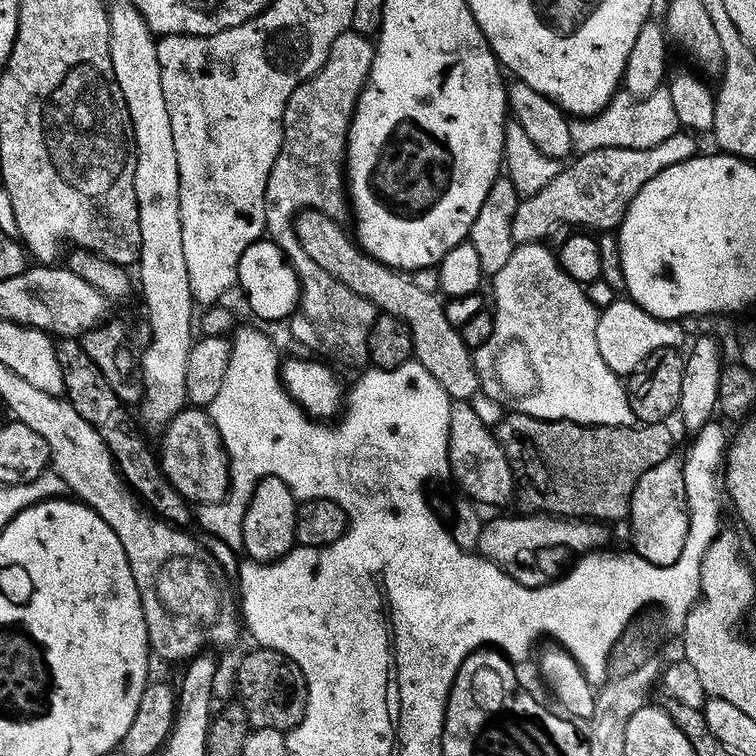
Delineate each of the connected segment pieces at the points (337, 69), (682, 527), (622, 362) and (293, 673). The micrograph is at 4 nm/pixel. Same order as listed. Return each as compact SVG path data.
M349 30L338 34L338 38L334 38L334 42L330 46L330 54L326 54L326 62L309 80L303 80L286 102L282 146L268 175L264 191L264 222L267 239L274 241L282 249L284 255L288 257L292 269L296 271L296 276L300 279L300 298L286 327L292 331L293 338L302 347L312 351L309 353L315 354L333 365L345 364L346 367L358 368L357 370L363 369L369 363L368 339L370 330L376 321L378 309L366 298L359 297L358 294L347 289L342 282L332 278L313 259L304 256L302 246L299 245L295 234L293 217L303 208L321 211L322 214L339 222L344 220L344 215L346 217L349 215L350 201L346 191L348 127L352 125L352 115L364 89L364 84L368 80L375 53L373 41L361 32Z
M679 455L667 456L658 466L646 470L634 486L632 501L628 507L627 523L632 523L631 551L654 562L654 566L670 566L678 562L682 546L690 543L688 534L688 495L684 481L684 460Z
M618 298L610 306L599 309L596 318L596 333L598 334L598 354L602 354L602 362L610 366L616 376L627 378L640 369L640 364L654 350L681 347L684 340L683 323L674 320L663 320L638 306L627 298Z
M253 647L253 652L248 652L240 660L236 668L236 692L238 703L248 715L248 722L252 728L277 728L279 732L287 733L288 729L298 726L302 722L306 710L306 694L308 685L304 683L298 666L286 654L273 648Z

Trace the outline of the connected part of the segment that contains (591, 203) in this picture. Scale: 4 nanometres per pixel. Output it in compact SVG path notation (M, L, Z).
M678 130L670 138L666 138L666 142L658 142L658 146L650 146L649 148L603 148L602 150L590 150L589 152L579 153L579 155L577 155L575 157L575 159L573 159L571 161L571 163L569 163L567 166L561 167L560 173L558 174L558 178L554 178L550 182L546 182L546 186L542 186L542 190L538 190L533 196L523 197L523 199L521 199L519 201L519 203L517 203L516 213L514 214L514 218L512 219L512 239L513 239L513 241L515 241L516 244L534 244L537 242L547 241L549 239L547 236L550 235L551 232L554 231L555 228L559 226L559 224L576 224L576 225L572 225L572 226L579 226L581 229L584 229L584 230L596 230L596 229L592 229L592 228L604 228L604 229L600 229L600 230L619 229L620 223L622 223L624 221L624 215L626 214L626 210L630 206L630 202L634 202L634 194L638 194L638 190L642 190L642 186L646 186L646 182L650 182L650 178L654 178L654 174L658 174L662 170L666 170L667 168L669 168L670 166L674 166L678 162L686 162L687 160L689 160L689 158L691 156L697 155L698 148L696 148L696 140L695 139L697 140L697 137L695 135L693 135L693 133L691 131Z

